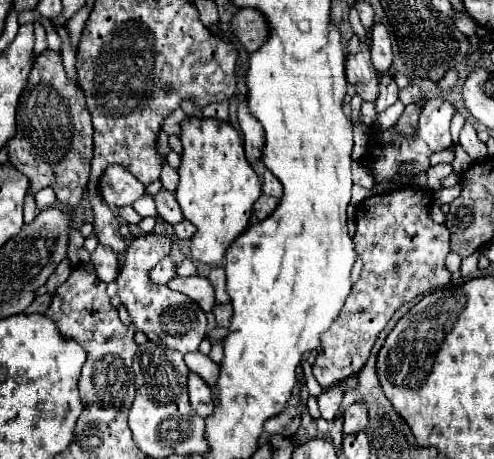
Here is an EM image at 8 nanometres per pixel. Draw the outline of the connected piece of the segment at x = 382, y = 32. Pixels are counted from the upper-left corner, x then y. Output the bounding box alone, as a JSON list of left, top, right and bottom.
[371,24,393,74]

